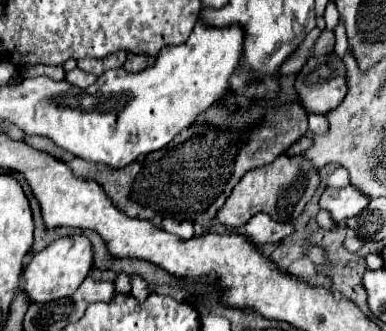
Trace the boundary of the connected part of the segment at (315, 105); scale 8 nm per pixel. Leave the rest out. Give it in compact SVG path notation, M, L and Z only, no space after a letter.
M334 54L310 58L298 72L294 86L308 114L328 114L346 96L344 64Z

